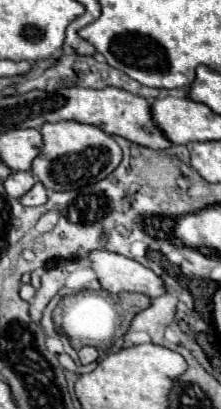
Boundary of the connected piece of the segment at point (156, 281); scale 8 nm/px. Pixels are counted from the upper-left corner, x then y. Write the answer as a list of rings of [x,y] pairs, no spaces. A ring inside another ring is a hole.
[[[93,251],[89,261],[101,287],[109,293],[135,291],[149,297],[161,297],[167,293],[163,277],[133,259],[109,251]]]

